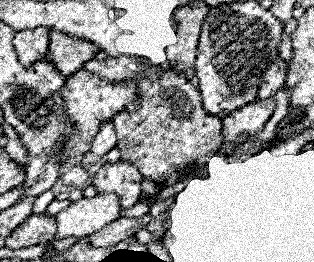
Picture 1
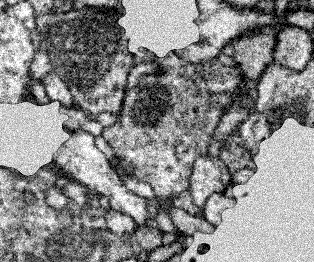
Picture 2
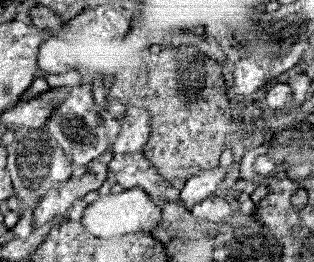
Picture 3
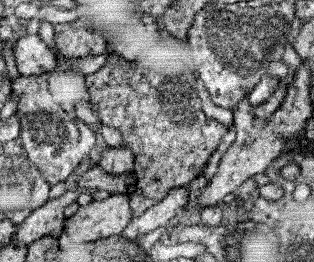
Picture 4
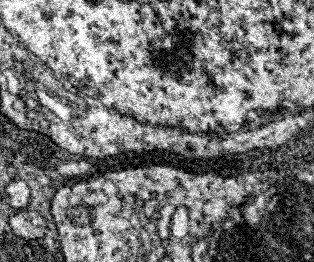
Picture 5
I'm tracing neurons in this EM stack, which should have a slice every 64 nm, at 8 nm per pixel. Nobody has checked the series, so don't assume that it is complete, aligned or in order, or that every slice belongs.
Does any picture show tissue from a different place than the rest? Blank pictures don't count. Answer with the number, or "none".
5

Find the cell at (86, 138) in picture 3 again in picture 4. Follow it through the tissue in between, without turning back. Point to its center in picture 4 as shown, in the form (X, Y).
(48, 136)

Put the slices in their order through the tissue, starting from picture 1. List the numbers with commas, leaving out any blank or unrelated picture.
1, 2, 4, 3

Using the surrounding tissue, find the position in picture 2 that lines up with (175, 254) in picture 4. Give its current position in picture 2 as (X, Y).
(158, 254)

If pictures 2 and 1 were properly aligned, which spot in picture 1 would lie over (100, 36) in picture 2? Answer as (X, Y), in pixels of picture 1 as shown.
(226, 29)

